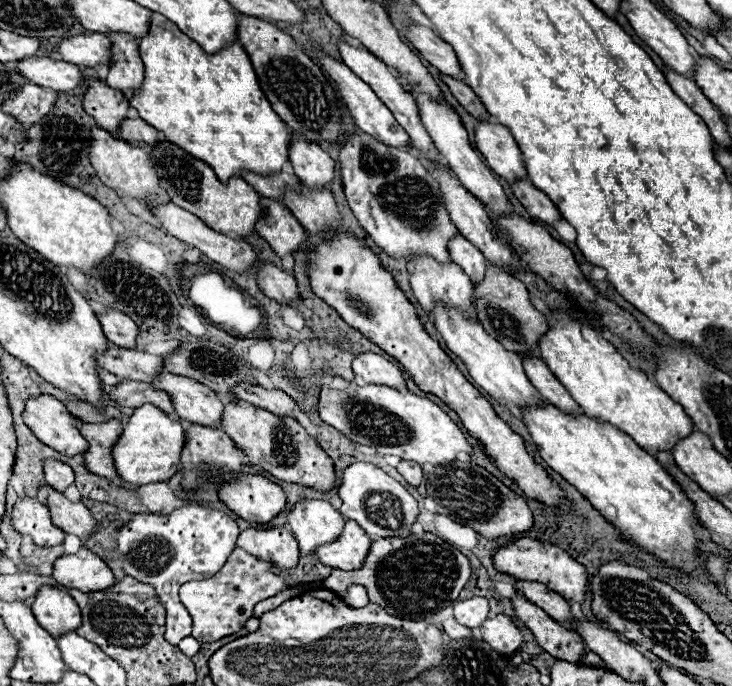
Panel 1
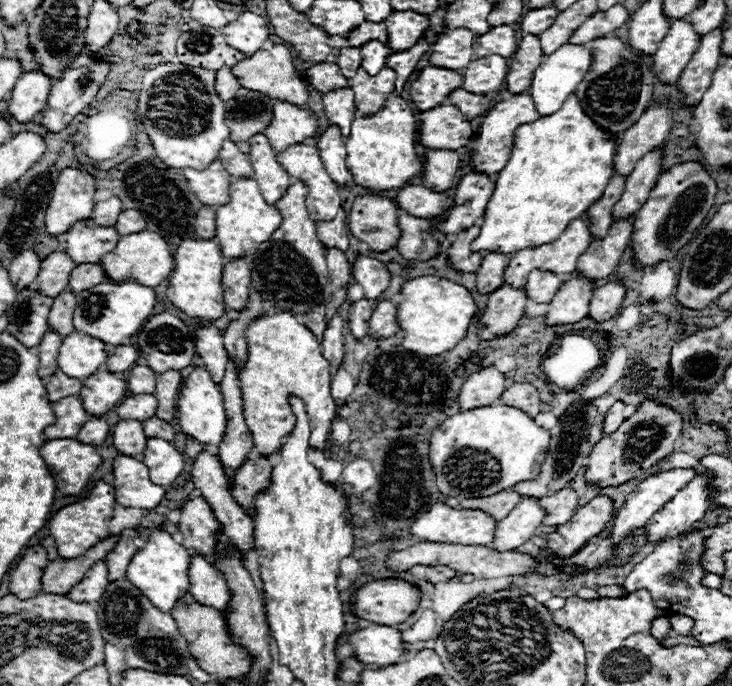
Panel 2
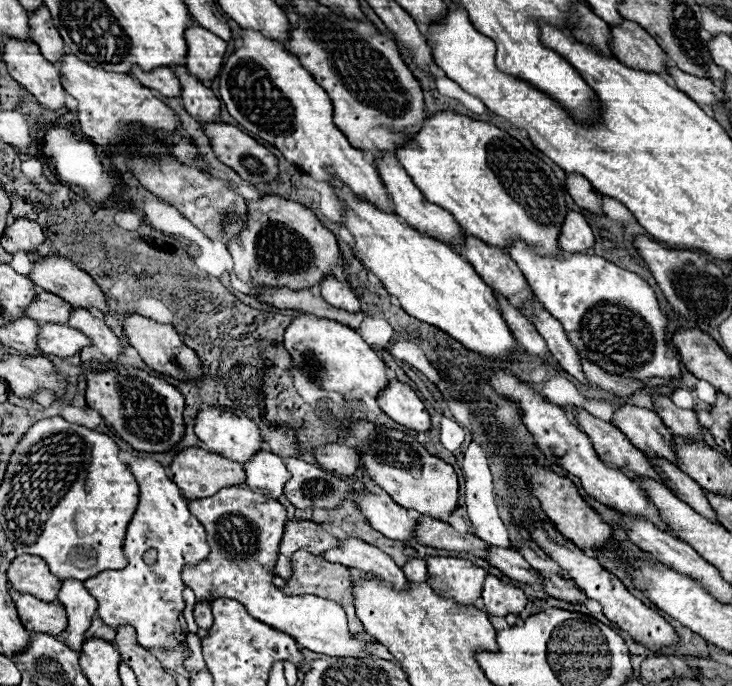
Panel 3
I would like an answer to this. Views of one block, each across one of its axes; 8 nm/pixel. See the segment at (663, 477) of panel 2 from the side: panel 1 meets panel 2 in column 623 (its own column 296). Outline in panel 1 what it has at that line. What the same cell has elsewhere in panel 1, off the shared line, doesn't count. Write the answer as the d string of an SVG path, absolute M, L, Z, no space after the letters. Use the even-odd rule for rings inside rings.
M302 500L288 512L288 528L296 536L302 554L314 554L318 546L334 542L344 524L346 518L324 500Z

